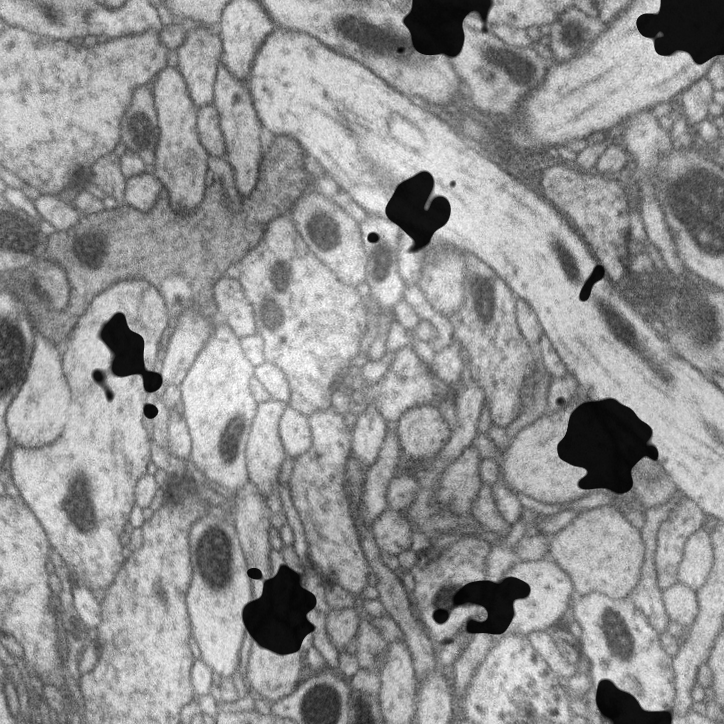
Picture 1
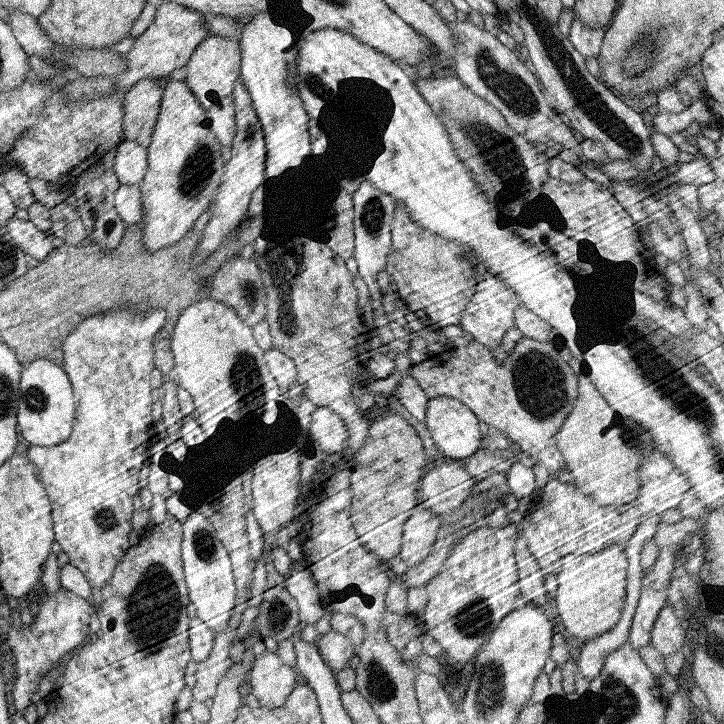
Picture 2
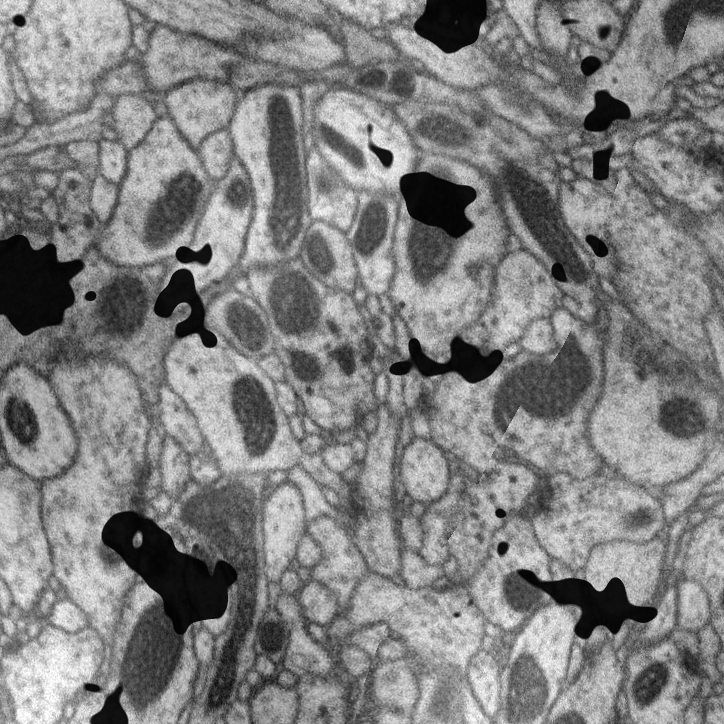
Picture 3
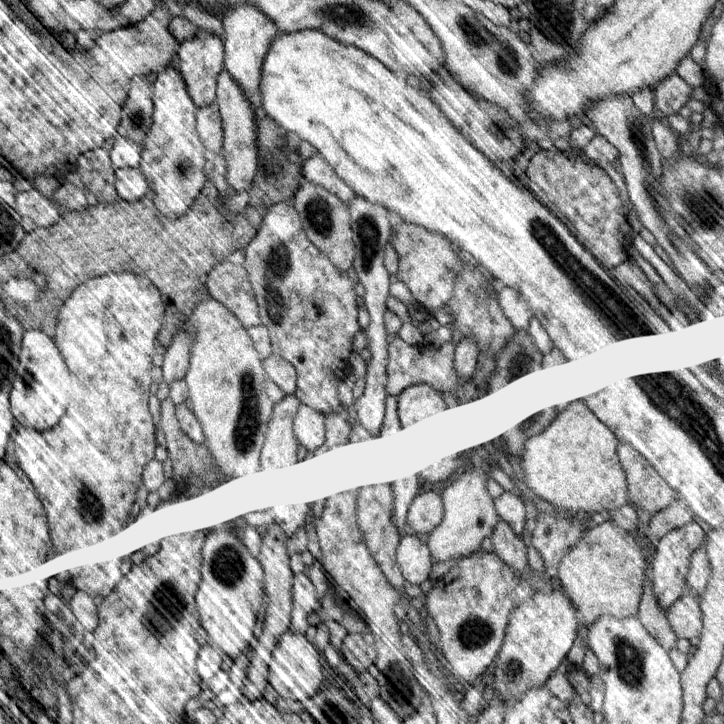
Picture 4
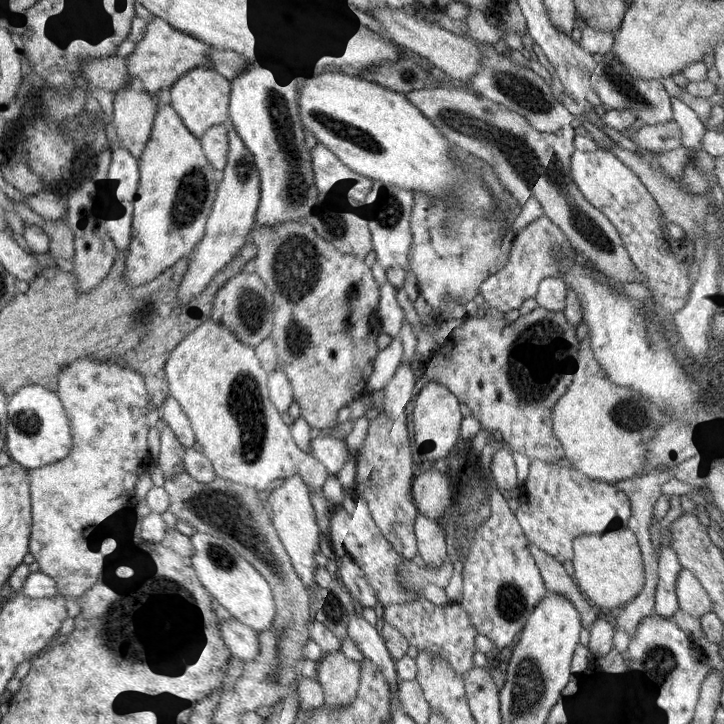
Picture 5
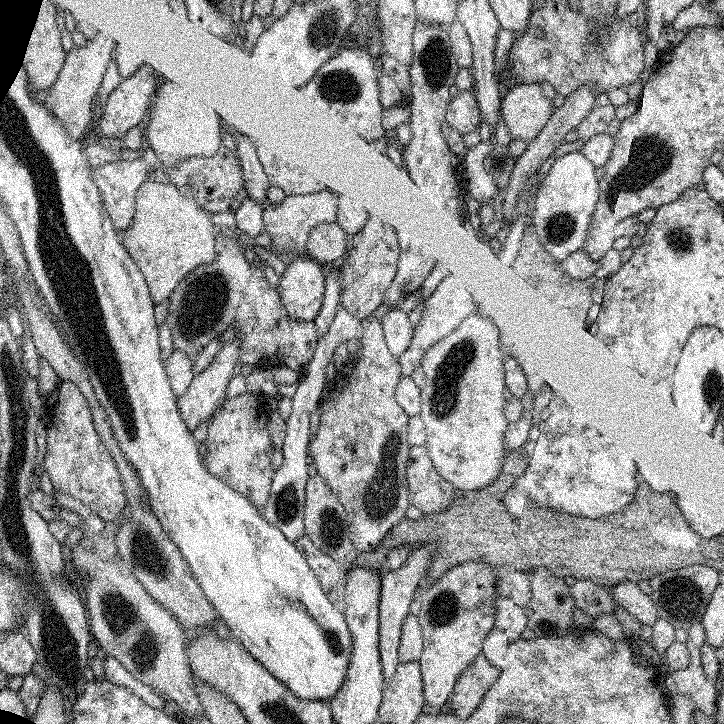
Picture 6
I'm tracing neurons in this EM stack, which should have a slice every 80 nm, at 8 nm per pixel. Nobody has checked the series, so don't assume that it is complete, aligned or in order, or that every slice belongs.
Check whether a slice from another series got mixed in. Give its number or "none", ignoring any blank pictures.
none

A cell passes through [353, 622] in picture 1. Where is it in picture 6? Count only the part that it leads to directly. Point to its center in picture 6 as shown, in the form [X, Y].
[463, 111]

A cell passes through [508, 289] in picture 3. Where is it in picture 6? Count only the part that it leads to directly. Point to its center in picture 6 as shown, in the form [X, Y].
[202, 397]

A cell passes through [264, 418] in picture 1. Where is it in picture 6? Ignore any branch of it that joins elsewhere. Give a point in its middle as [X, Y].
[449, 303]

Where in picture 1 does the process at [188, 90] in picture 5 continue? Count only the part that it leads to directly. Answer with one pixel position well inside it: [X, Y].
[199, 57]

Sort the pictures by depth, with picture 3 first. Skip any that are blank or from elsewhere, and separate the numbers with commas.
3, 5, 2, 6, 4, 1

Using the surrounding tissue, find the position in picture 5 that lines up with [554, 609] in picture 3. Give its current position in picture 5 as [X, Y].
[553, 613]

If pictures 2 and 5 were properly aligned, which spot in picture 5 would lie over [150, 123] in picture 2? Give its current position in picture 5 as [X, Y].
[142, 138]

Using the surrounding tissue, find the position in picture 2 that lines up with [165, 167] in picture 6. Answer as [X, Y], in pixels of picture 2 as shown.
[605, 522]

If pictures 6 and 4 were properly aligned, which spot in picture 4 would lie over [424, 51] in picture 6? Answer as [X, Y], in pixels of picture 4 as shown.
[417, 697]

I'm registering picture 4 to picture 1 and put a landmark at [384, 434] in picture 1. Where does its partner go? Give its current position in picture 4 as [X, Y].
[386, 412]

